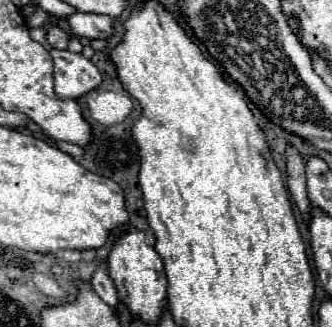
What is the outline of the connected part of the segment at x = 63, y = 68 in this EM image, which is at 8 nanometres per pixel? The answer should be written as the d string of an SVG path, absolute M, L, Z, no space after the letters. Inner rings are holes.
M51 49L55 61L55 93L61 99L79 99L101 83L99 69L79 53Z

